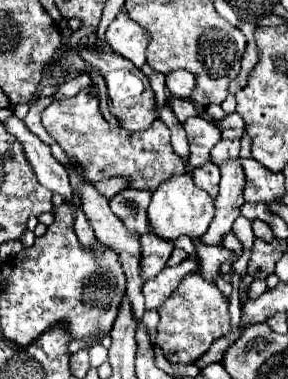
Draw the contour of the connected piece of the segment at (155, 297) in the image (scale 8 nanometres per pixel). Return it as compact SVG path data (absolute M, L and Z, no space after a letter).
M187 256L175 268L163 268L163 272L159 272L155 278L147 280L145 286L143 286L147 310L159 308L175 292L179 282L187 274L193 274L193 272L199 272L199 258L197 256Z

